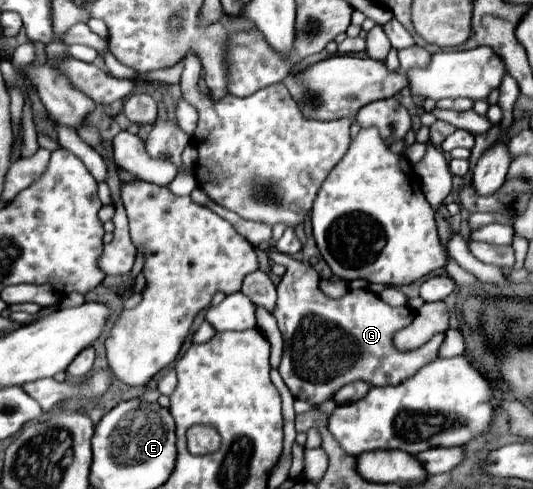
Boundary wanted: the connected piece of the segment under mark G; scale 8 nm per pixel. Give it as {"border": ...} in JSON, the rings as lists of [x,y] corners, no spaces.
{"border":[[[269,252],[269,258],[287,269],[277,286],[279,298],[273,316],[285,342],[279,374],[295,398],[317,406],[331,400],[345,384],[357,380],[371,382],[373,386],[397,386],[437,358],[445,334],[435,334],[427,344],[411,352],[395,350],[393,356],[393,332],[405,328],[415,318],[415,310],[409,306],[391,308],[377,294],[363,288],[347,290],[347,294],[337,300],[329,298],[319,288],[319,274],[311,264],[297,262],[280,252]]]}

